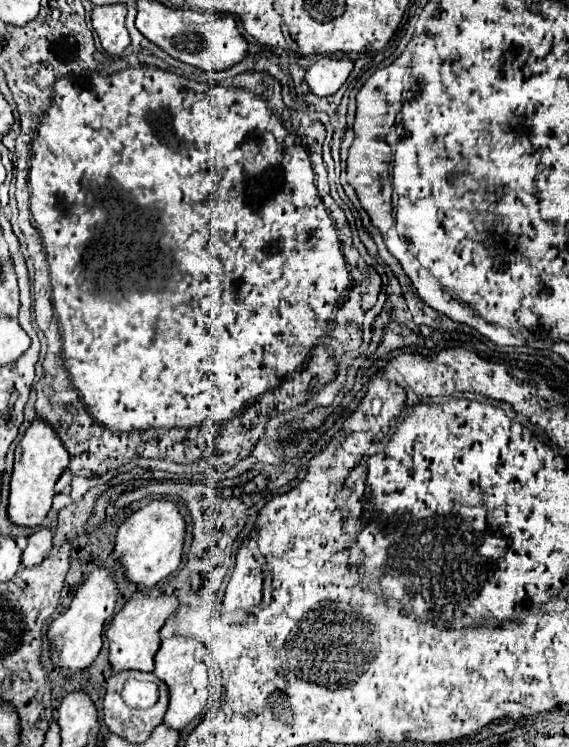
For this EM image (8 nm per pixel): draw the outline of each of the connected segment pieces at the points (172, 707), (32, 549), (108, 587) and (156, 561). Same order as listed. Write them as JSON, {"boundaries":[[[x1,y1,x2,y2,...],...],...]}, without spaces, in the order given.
{"boundaries":[[[171,636,161,642,161,648,155,656,155,676,165,680,169,686,169,708,165,714,165,724,183,730,189,722,193,722,203,708,207,706,207,696,209,696,209,674,207,674,207,664,205,664,207,648,193,638,187,636]],[[39,528,37,532,33,532,29,536,29,542,27,542,27,548,23,550,21,562,25,566,35,566,41,560,45,560,45,556,49,556,51,548,53,548,53,534,51,534,51,530,49,528]],[[97,566,91,574,85,576,85,580,75,592,75,598,69,610,57,620,53,620,49,626,49,638,55,646,55,652,53,652,55,664,69,670,83,670,97,658,103,644,103,628,105,628,105,622,115,612,117,598,119,598,119,586,115,582,111,568]],[[159,498,151,500,147,506,135,510,119,528,113,558,125,566,127,580,153,588,157,582,167,578,181,564,181,550,185,542,187,522,173,500]]]}

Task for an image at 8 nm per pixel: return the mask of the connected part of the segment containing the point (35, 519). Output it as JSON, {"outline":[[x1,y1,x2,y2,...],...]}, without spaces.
{"outline":[[33,420,27,428,25,436,15,448,15,464,13,464,13,476,11,476,11,494,9,494,9,518,11,522,19,526,41,526,45,520,51,498,55,494,55,482,63,474,63,470,69,464,69,452,65,444,61,444,61,438,57,432,53,432,53,426,47,420]]}

